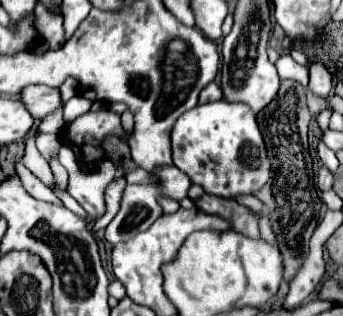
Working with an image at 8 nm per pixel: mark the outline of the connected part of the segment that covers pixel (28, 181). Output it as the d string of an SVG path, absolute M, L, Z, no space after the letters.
M16 162L16 174L20 176L22 186L26 188L26 192L30 192L34 198L46 200L46 202L54 202L54 204L62 204L62 202L54 196L54 192L52 192L46 184L42 184L22 162Z

